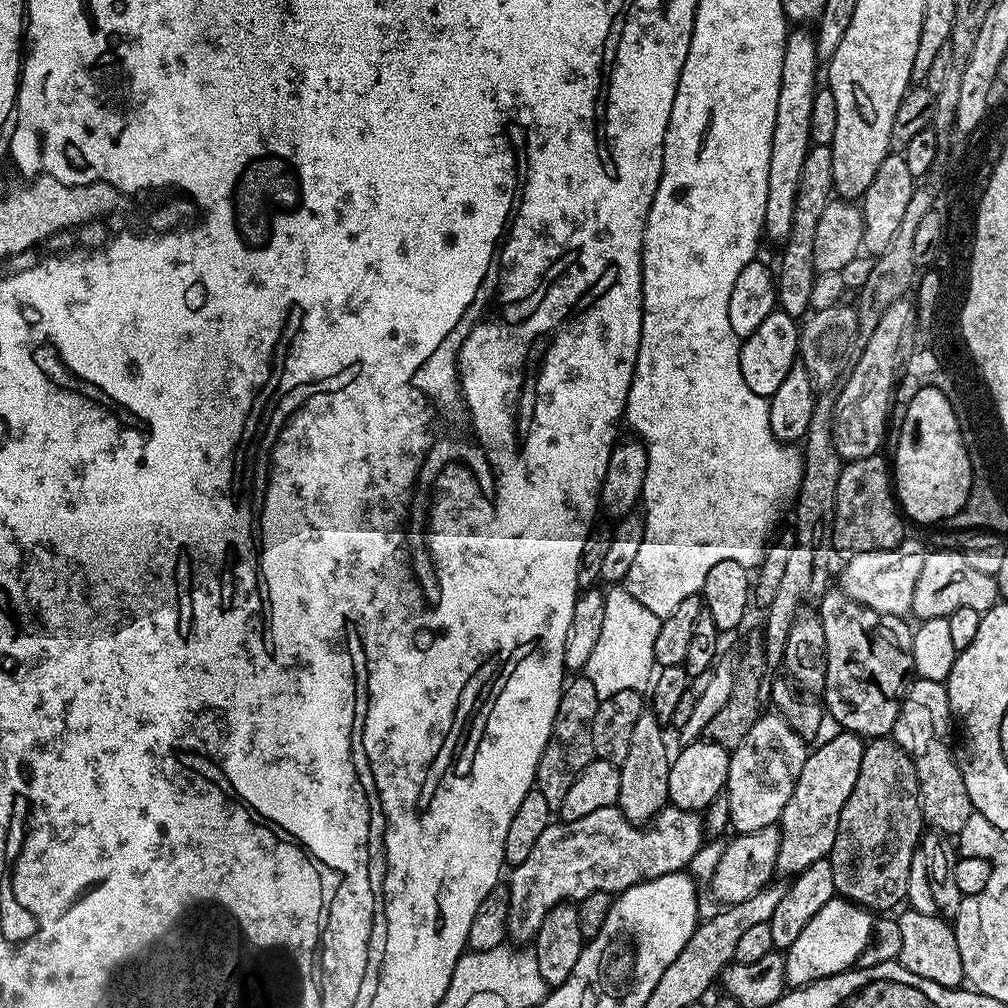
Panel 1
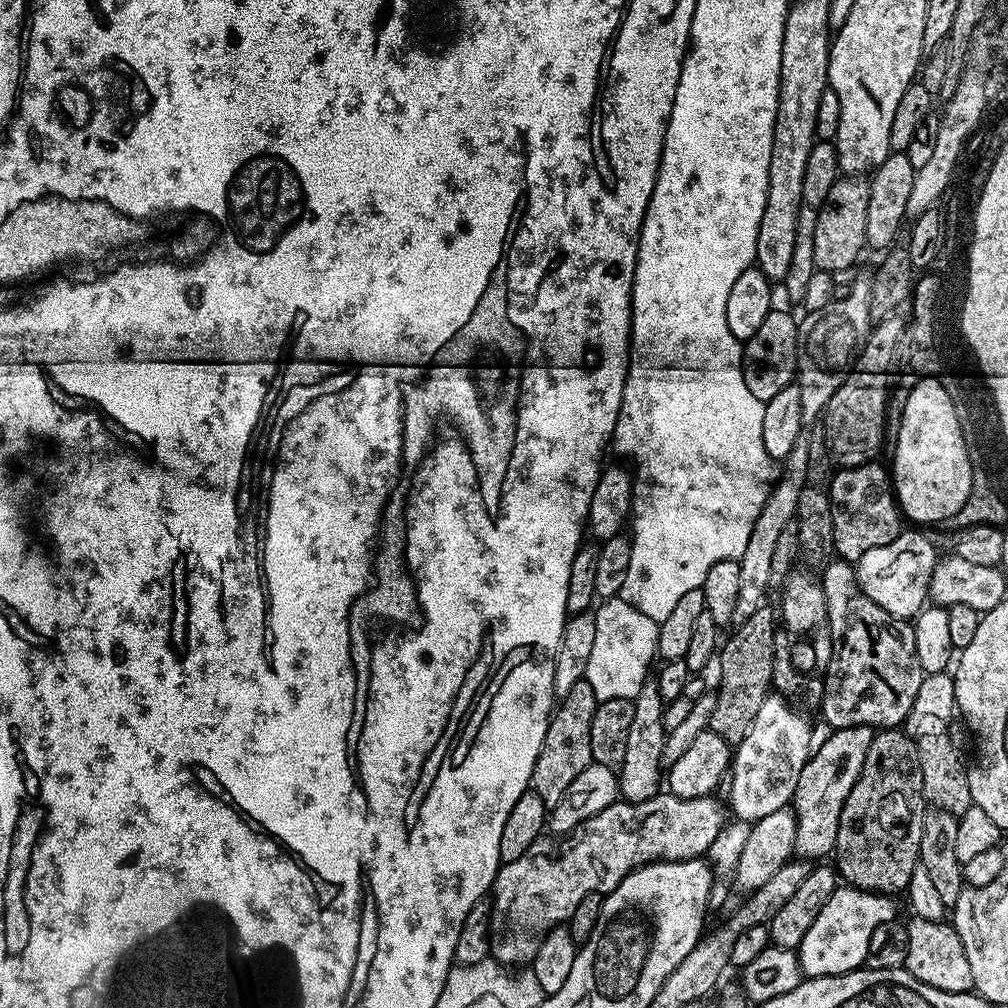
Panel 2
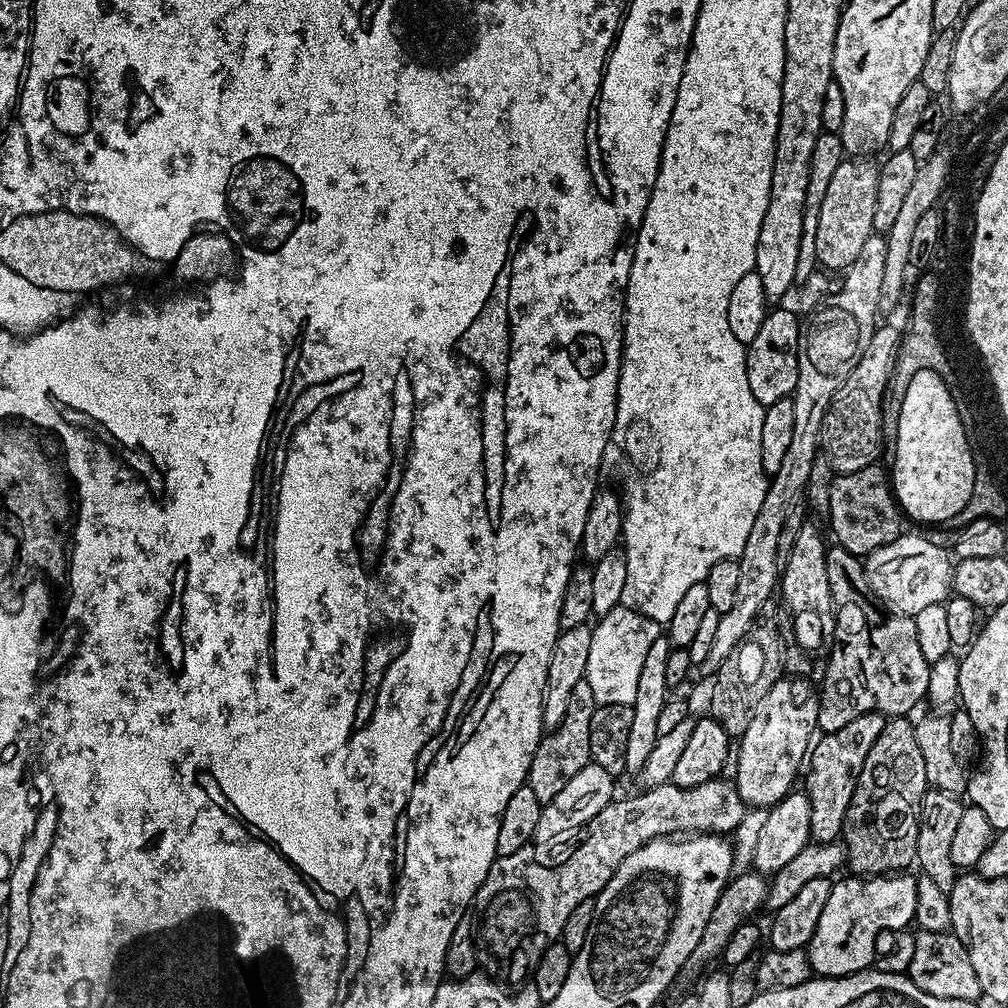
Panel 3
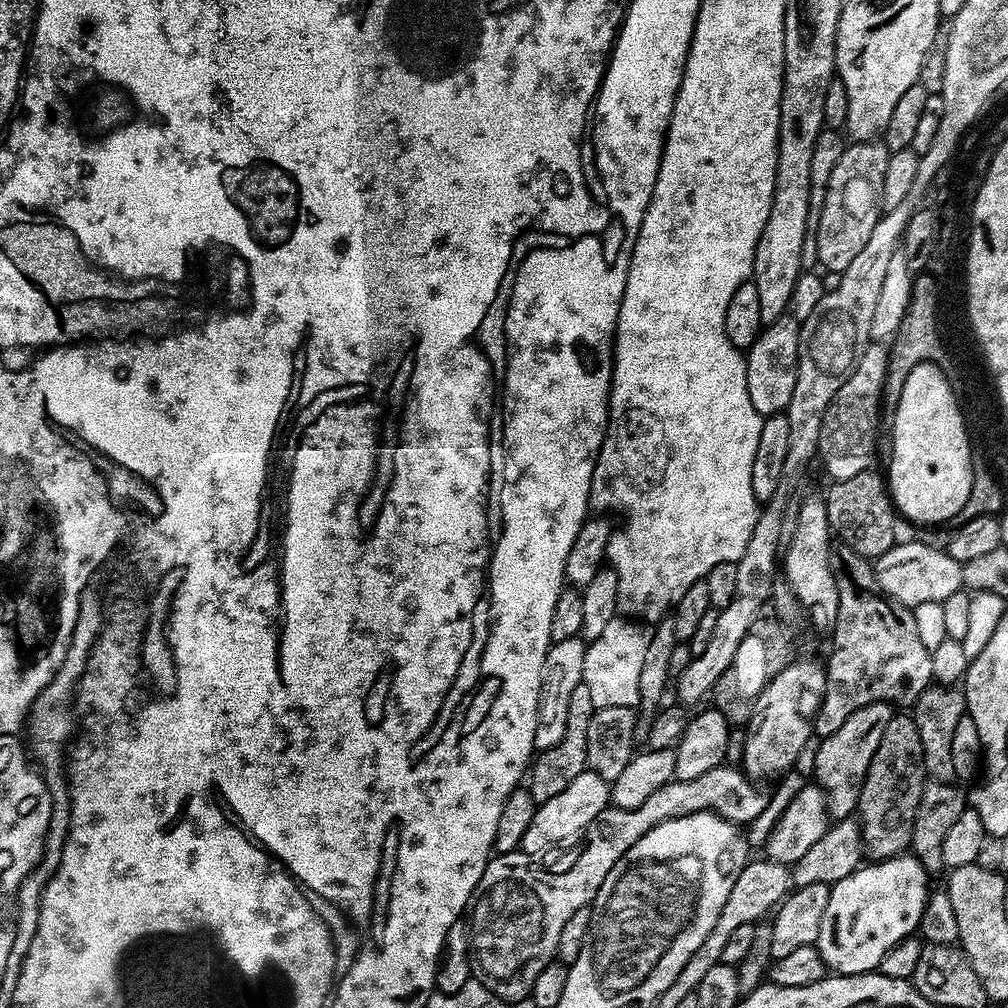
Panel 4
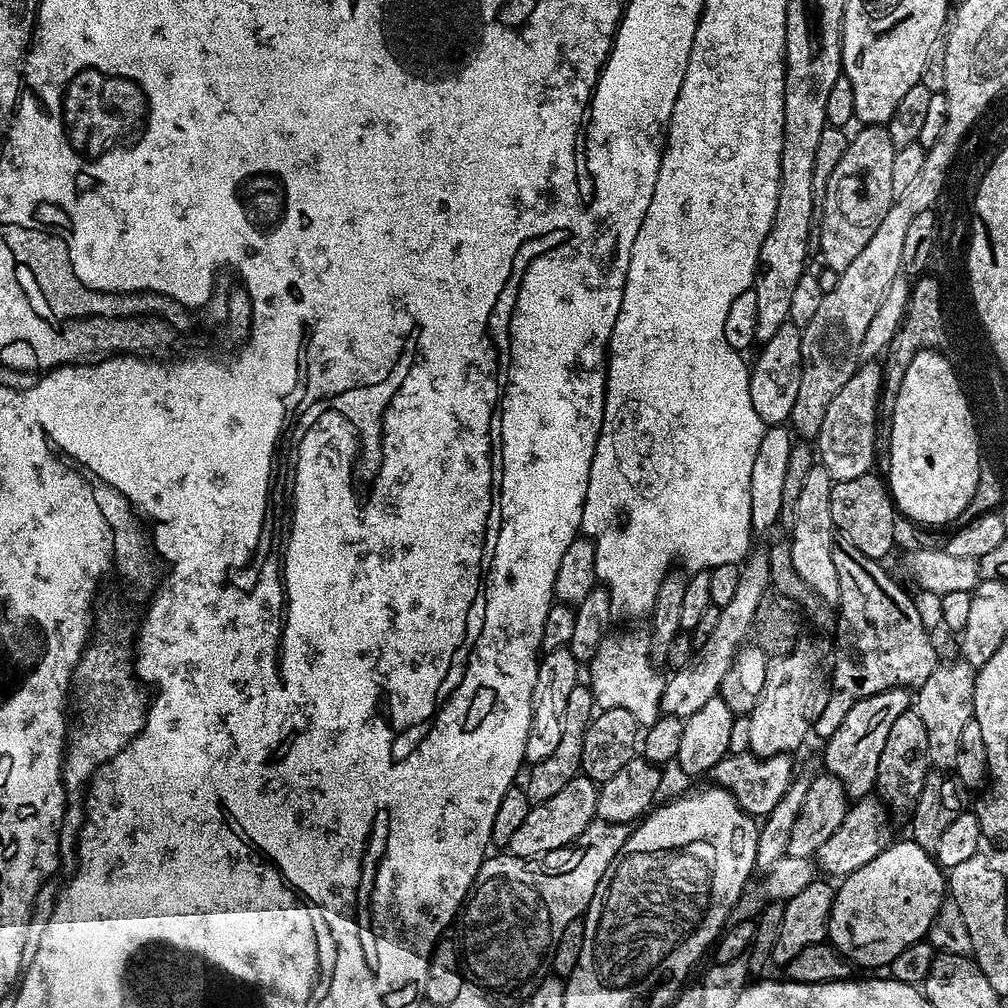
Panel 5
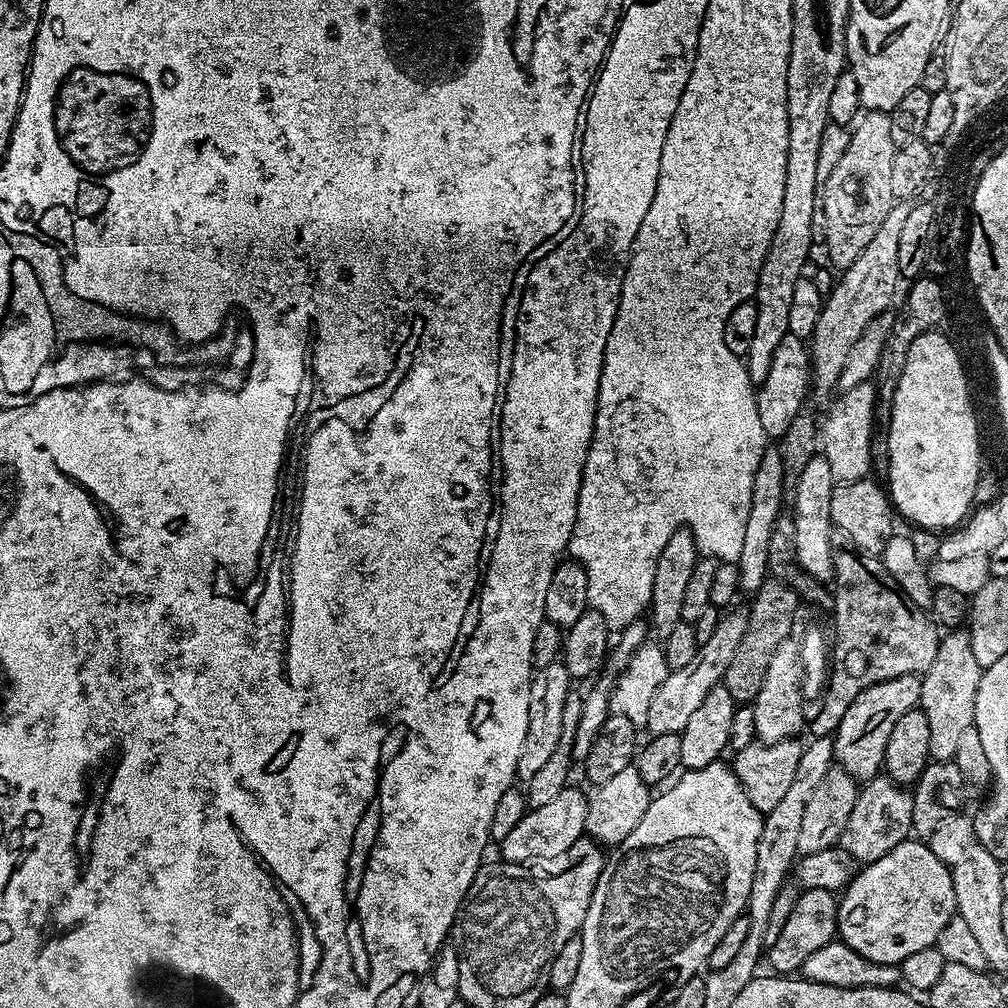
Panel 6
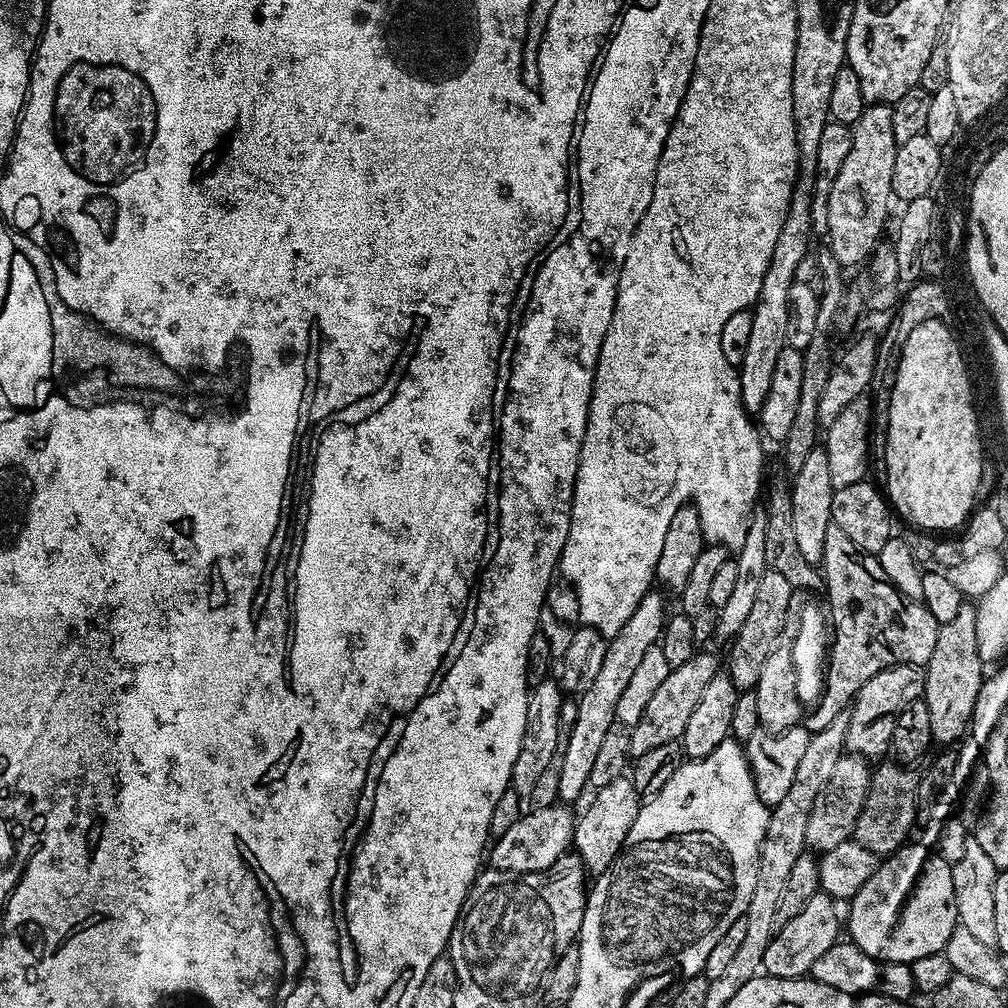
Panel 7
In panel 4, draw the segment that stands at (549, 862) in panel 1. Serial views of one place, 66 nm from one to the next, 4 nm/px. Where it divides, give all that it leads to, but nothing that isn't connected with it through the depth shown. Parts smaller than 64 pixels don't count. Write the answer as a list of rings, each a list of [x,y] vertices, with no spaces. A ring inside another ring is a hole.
[[[721,766],[714,770],[706,770],[699,778],[689,780],[673,780],[666,786],[654,790],[642,806],[633,808],[617,808],[609,806],[590,822],[590,826],[571,846],[565,847],[564,868],[556,864],[547,864],[544,858],[528,856],[522,851],[501,852],[489,859],[486,870],[478,882],[466,912],[466,927],[468,929],[468,947],[471,952],[472,975],[486,990],[494,993],[499,1000],[527,1000],[531,997],[532,988],[536,985],[538,974],[553,963],[558,937],[562,934],[562,926],[566,926],[566,918],[574,914],[574,910],[589,907],[592,899],[598,894],[600,881],[614,870],[618,858],[642,838],[654,826],[667,820],[673,820],[695,812],[715,812],[716,815],[732,824],[749,826],[768,808],[767,787],[753,780],[747,772],[736,766]]]

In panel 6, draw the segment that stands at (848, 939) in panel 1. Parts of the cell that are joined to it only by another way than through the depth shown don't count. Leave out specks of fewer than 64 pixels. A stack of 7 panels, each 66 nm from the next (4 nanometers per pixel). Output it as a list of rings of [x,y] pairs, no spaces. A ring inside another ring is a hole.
[[[916,838],[903,840],[898,846],[894,846],[894,850],[890,850],[890,854],[882,854],[882,858],[872,864],[863,865],[847,888],[843,889],[838,900],[836,919],[839,939],[846,946],[850,946],[850,950],[858,950],[858,954],[862,954],[862,958],[870,962],[897,966],[910,958],[910,954],[933,947],[946,922],[950,922],[950,918],[957,915],[952,874],[953,869],[949,865],[934,858],[927,843]]]

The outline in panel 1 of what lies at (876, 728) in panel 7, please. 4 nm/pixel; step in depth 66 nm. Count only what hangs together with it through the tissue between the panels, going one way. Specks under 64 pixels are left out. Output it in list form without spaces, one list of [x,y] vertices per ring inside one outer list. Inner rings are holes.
[[[842,730],[838,737],[809,751],[808,761],[802,766],[802,774],[798,774],[798,782],[790,794],[790,802],[786,802],[778,821],[780,845],[776,855],[777,873],[795,878],[802,870],[806,870],[806,866],[825,859],[831,852],[834,838],[838,834],[838,818],[842,814],[842,806],[846,806],[846,798],[850,798],[850,790],[854,790],[854,782],[858,782],[858,770],[865,747],[865,741],[856,733]]]

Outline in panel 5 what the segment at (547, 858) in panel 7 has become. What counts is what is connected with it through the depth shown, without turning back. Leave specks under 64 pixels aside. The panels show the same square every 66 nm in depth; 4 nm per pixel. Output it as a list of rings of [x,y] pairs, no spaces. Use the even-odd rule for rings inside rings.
[[[581,774],[566,782],[563,790],[558,790],[554,798],[546,798],[546,802],[529,807],[522,826],[510,838],[507,851],[513,856],[525,858],[540,858],[547,852],[556,852],[559,848],[567,849],[572,841],[577,840],[590,826],[592,820],[597,819],[596,803],[598,802],[598,785],[587,776]]]

